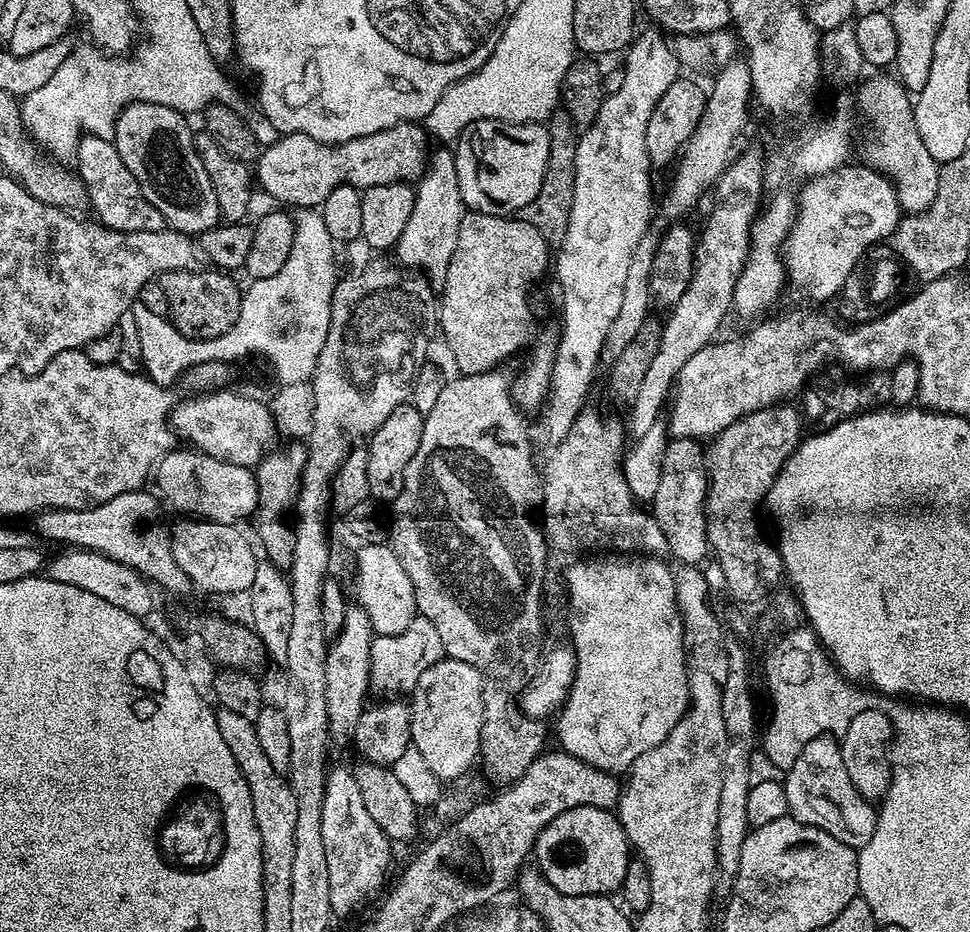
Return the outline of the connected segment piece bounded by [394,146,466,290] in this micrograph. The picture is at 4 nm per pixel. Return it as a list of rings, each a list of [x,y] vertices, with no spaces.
[[[440,146],[437,152],[435,149],[431,153],[428,167],[415,185],[415,190],[414,210],[410,210],[410,219],[406,222],[406,230],[402,230],[402,238],[398,238],[394,255],[401,265],[419,270],[433,289],[440,290],[446,282],[446,272],[450,270],[450,258],[454,258],[454,246],[458,246],[458,230],[462,226],[462,218],[466,211],[462,202],[462,190],[458,188],[456,154],[451,147]]]

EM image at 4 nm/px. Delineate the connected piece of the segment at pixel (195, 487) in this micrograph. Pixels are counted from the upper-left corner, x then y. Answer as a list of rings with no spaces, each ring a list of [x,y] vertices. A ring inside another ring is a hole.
[[[191,446],[183,447],[177,447],[175,450],[167,452],[154,465],[154,480],[156,476],[157,488],[155,491],[168,508],[170,506],[174,511],[180,512],[176,514],[191,514],[193,517],[213,520],[219,524],[239,525],[240,520],[246,519],[247,516],[248,519],[255,517],[258,506],[258,482],[256,473],[251,467],[219,460],[211,456],[209,452],[201,452]]]

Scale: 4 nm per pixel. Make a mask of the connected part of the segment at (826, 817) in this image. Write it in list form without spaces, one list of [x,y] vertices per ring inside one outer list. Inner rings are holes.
[[[808,752],[808,760],[800,753],[785,776],[782,783],[786,790],[788,815],[793,820],[814,826],[857,850],[865,848],[870,838],[874,838],[877,809],[861,800],[858,790],[854,790],[840,752]],[[793,768],[800,768],[800,772]]]

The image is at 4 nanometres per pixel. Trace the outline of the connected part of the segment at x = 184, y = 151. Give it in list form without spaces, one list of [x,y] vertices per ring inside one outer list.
[[[137,102],[122,110],[114,143],[130,174],[138,178],[142,194],[158,206],[165,225],[174,232],[199,234],[216,227],[222,217],[210,174],[206,174],[202,158],[198,158],[197,137],[192,136],[192,128],[184,120],[187,120],[185,113],[176,112],[170,106]]]

